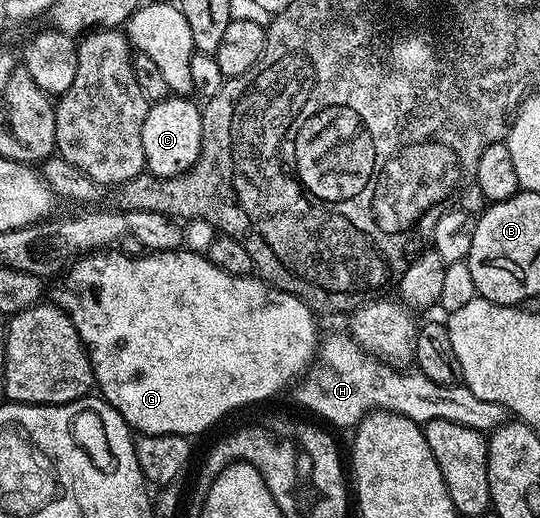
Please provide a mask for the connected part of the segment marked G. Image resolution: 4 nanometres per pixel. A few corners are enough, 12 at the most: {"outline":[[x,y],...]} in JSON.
{"outline":[[178,248],[63,302],[100,397],[201,434],[319,354],[302,298]]}

